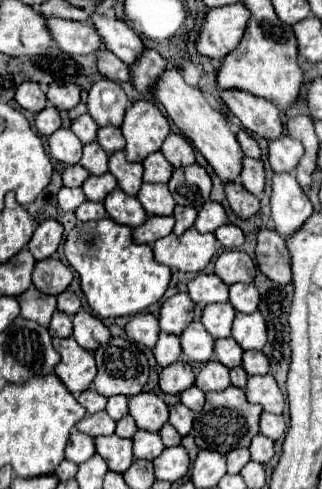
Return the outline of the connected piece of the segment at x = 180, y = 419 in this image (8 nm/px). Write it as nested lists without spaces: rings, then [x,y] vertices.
[[[184,404],[170,408],[170,424],[178,430],[180,436],[186,436],[192,430],[192,422],[194,422],[194,414]]]

